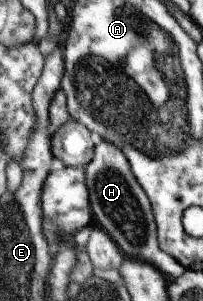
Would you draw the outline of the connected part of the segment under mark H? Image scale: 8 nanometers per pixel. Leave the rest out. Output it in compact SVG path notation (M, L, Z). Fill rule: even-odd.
M100 140L94 145L90 162L84 166L83 171L93 217L97 225L115 242L121 253L130 258L149 262L163 275L171 275L174 279L179 277L185 269L170 255L160 250L149 200L133 177L121 149L110 141Z

